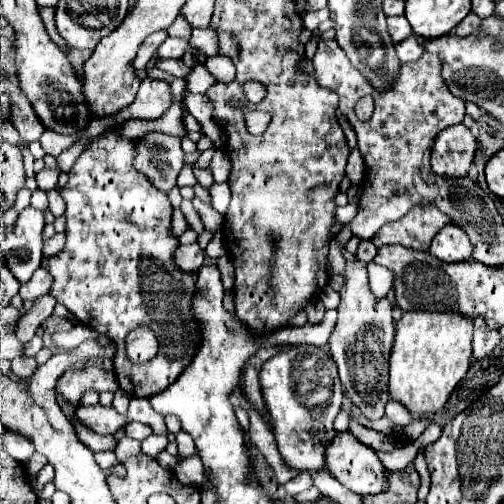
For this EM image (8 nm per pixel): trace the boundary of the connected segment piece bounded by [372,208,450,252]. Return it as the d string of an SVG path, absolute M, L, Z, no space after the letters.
M412 208L398 222L384 224L372 238L372 244L376 248L386 244L400 244L412 250L426 252L432 238L446 222L450 222L450 218L438 212L438 208Z

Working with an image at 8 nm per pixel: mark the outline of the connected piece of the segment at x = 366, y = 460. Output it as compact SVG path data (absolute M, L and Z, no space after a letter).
M350 432L336 434L336 438L330 442L330 450L326 450L326 470L330 470L334 478L338 478L338 482L342 482L346 488L354 490L360 496L376 496L390 490L388 470L380 462L376 450L356 440Z

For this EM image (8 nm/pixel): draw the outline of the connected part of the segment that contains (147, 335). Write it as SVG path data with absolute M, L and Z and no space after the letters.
M138 326L126 336L126 356L134 364L150 362L158 354L158 336L148 326Z

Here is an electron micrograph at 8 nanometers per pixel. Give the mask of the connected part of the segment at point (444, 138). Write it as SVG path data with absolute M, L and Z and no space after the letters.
M464 124L450 126L436 136L432 148L432 172L446 178L466 176L474 160L474 152L476 152L474 134Z

